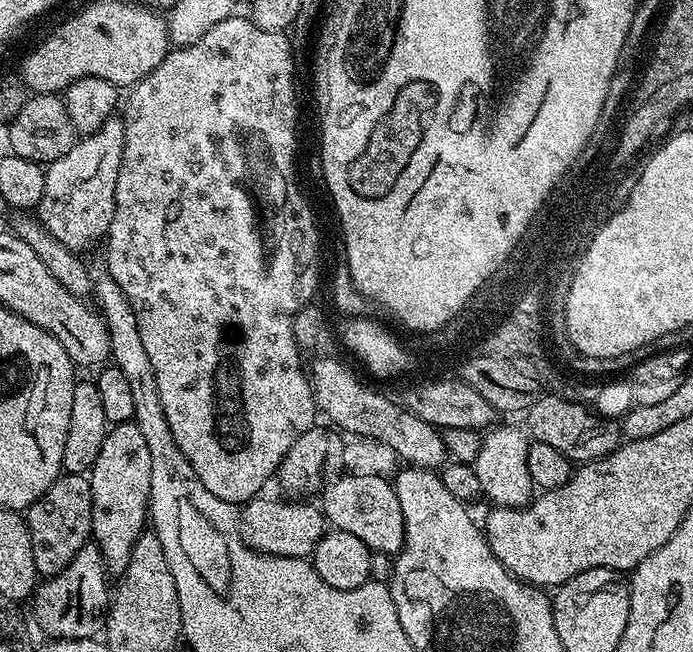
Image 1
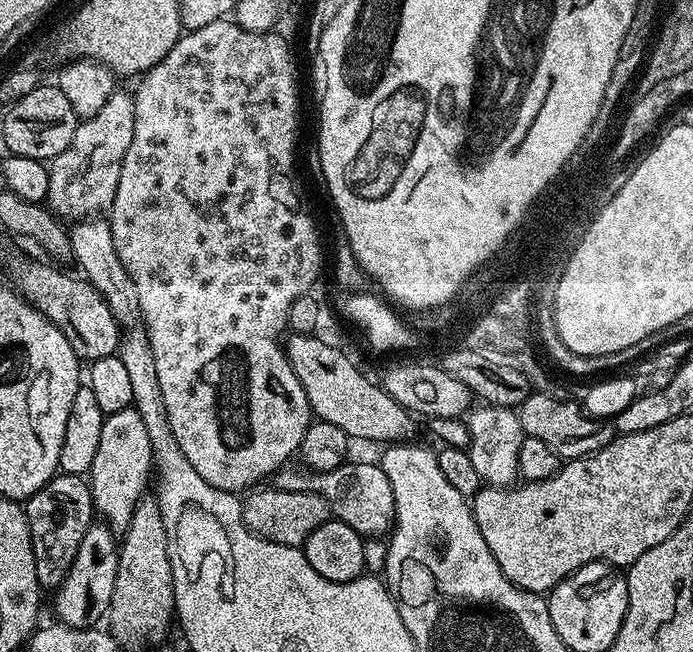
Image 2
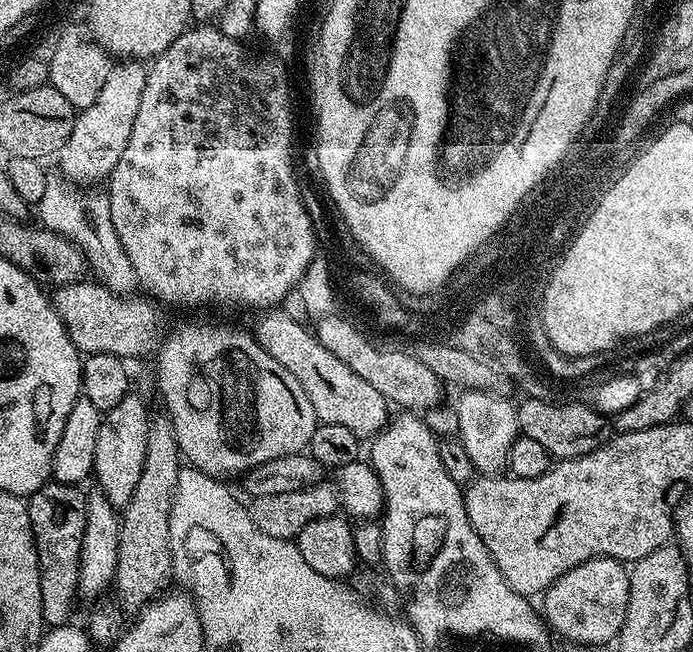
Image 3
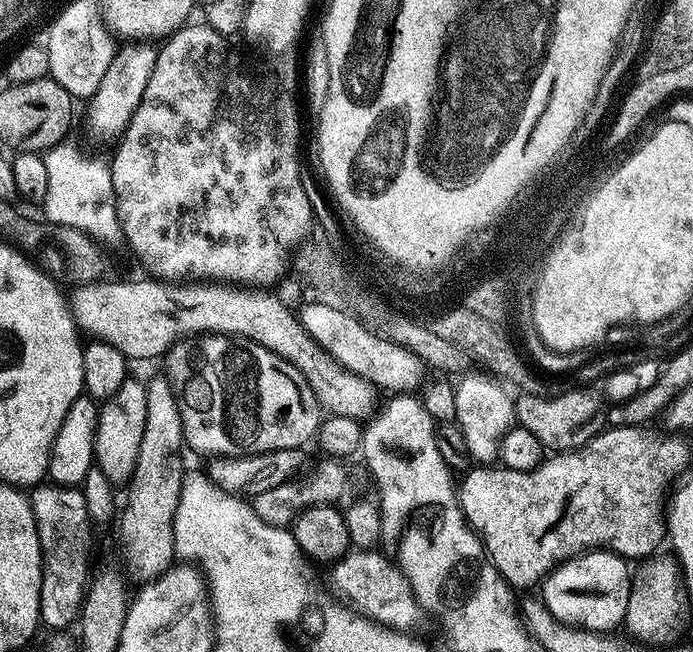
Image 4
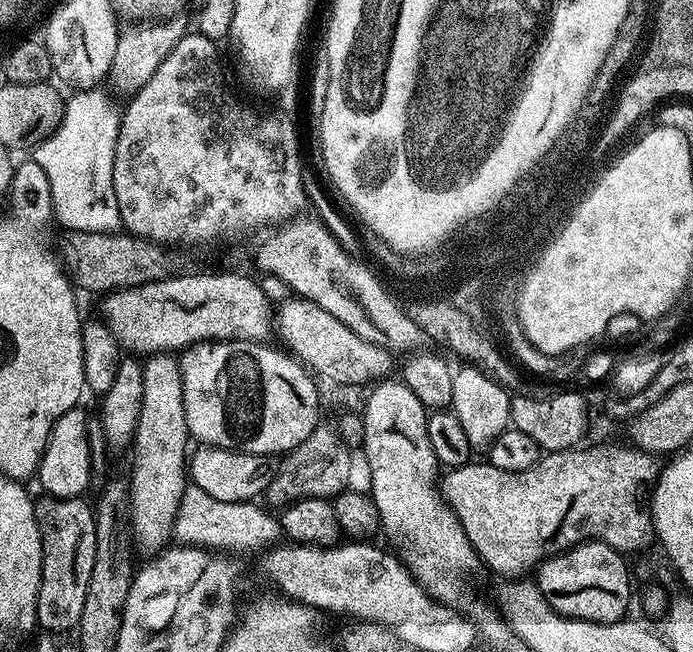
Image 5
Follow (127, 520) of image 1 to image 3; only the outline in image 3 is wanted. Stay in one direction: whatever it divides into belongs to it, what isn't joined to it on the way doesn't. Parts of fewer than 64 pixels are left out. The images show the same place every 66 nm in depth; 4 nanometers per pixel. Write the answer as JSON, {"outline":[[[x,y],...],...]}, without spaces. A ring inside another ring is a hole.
{"outline":[[[135,394],[122,398],[118,406],[103,413],[100,421],[92,471],[95,483],[117,510],[123,510],[128,505],[134,494],[134,486],[138,486],[138,474],[142,474],[142,462],[146,458],[149,423],[148,408],[144,405],[143,398]]]}

